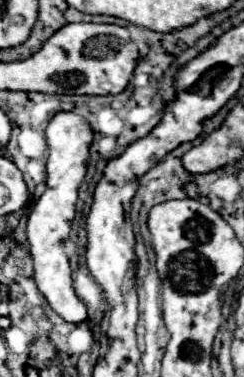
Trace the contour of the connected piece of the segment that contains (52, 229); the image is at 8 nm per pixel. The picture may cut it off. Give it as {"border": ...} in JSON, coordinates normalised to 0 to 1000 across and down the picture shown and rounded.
{"border":[[[242,297],[201,324],[193,345],[193,499],[168,525],[143,536],[119,578],[111,578],[111,631],[135,679],[135,716],[143,716],[143,753],[201,801],[201,812],[291,859],[324,859],[357,844],[348,806],[316,790],[291,759],[291,706],[266,674],[266,637],[291,615],[291,584],[307,578],[307,536],[316,504],[332,477],[348,472],[365,387],[381,371],[381,345],[348,329],[332,308],[307,297]]]}

